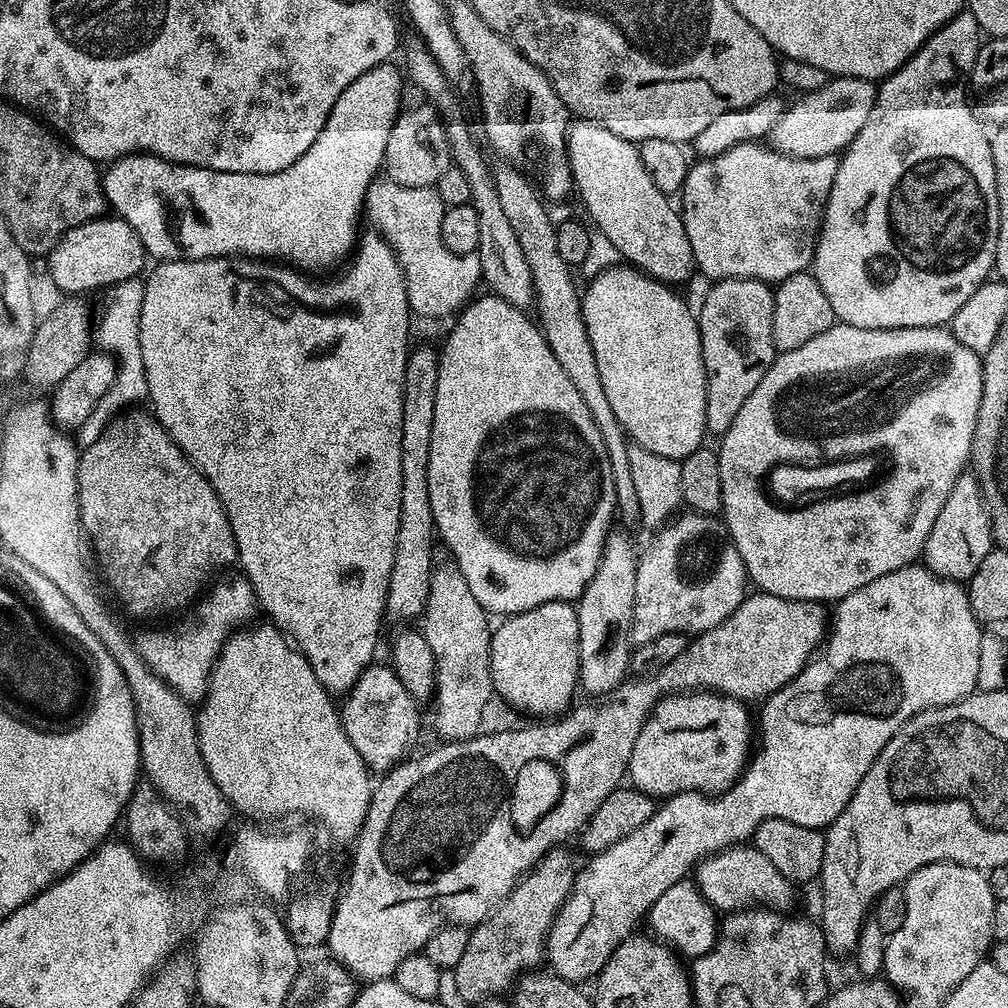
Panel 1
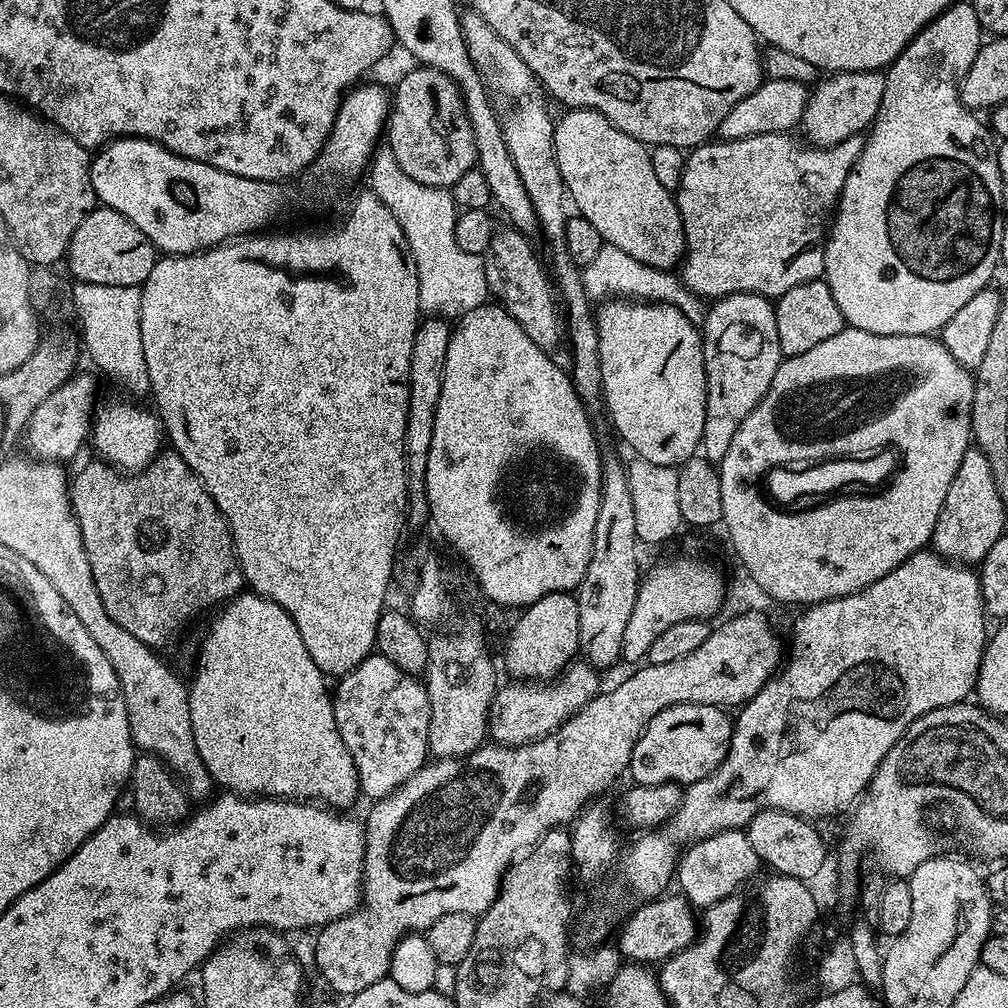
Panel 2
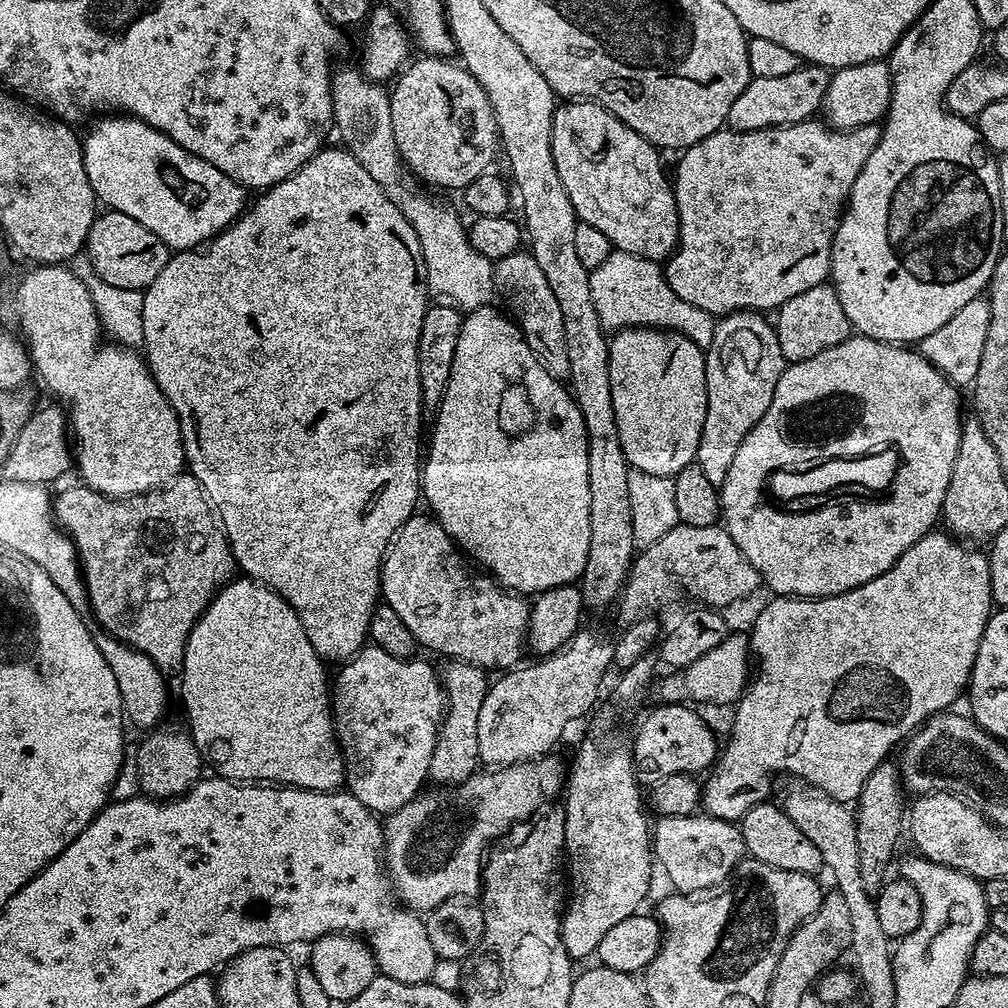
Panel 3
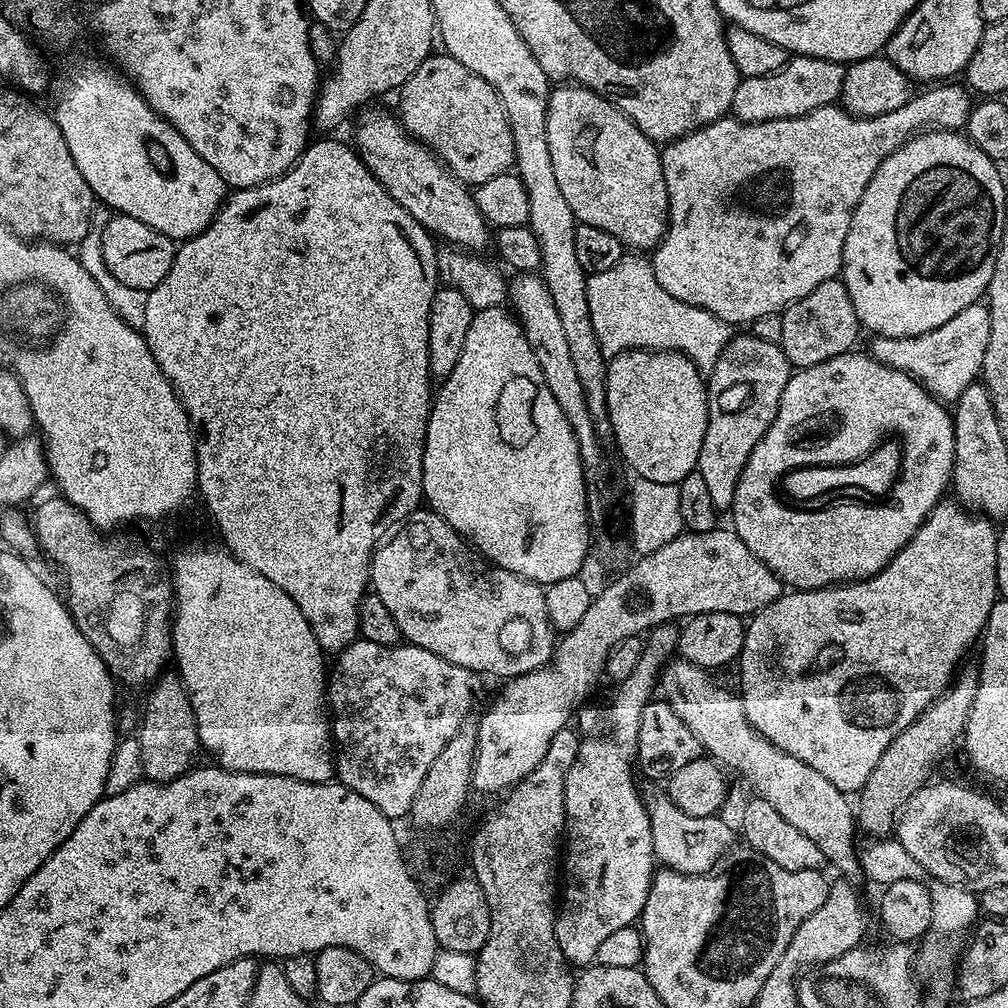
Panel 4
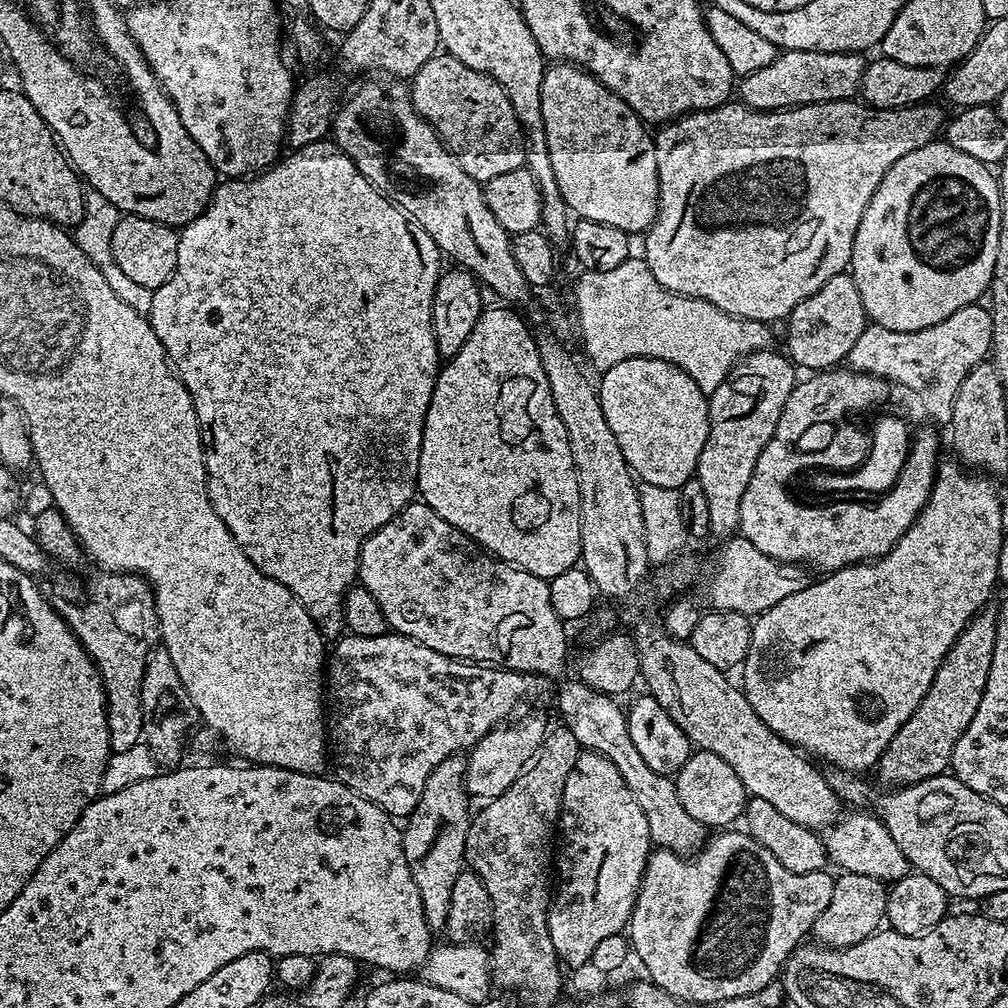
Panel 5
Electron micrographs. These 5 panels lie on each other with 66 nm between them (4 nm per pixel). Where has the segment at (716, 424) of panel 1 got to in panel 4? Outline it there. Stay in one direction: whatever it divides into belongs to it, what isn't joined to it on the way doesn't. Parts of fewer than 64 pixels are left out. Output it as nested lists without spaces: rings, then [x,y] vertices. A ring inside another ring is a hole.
[[[733,335],[728,341],[718,362],[707,373],[708,385],[708,421],[706,422],[706,438],[702,438],[702,450],[698,454],[696,471],[702,474],[710,499],[717,510],[731,509],[734,502],[734,490],[738,486],[738,478],[762,434],[770,430],[774,422],[774,414],[778,414],[778,402],[782,402],[782,390],[786,390],[786,382],[790,382],[793,374],[792,363],[780,348],[779,343],[763,340],[760,336]]]

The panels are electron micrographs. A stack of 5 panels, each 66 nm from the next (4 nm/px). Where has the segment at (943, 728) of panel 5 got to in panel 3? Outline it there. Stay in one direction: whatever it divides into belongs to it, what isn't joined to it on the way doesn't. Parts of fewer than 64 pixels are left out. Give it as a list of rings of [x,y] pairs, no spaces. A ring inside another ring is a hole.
[[[890,760],[884,761],[871,772],[856,801],[854,812],[857,824],[860,874],[866,892],[876,895],[887,881],[887,874],[894,848],[904,830],[904,809],[902,810],[904,790],[899,776],[899,767]]]

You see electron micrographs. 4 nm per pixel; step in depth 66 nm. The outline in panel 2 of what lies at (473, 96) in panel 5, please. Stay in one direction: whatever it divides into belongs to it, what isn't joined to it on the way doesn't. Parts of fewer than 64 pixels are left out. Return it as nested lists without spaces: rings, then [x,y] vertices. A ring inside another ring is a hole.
[[[423,66],[414,68],[397,82],[396,93],[391,93],[386,145],[394,152],[402,172],[415,182],[451,189],[462,174],[477,167],[474,131],[467,120],[463,94],[446,73]]]

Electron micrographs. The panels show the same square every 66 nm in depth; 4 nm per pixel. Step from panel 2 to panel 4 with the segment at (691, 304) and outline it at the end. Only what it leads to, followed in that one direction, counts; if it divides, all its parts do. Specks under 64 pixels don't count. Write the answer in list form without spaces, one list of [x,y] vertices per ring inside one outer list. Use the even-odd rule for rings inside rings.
[[[628,254],[623,260],[610,266],[610,270],[594,272],[588,276],[586,298],[590,304],[590,322],[598,338],[598,346],[606,358],[617,356],[619,352],[629,352],[631,348],[642,348],[654,352],[680,352],[696,363],[701,373],[707,374],[718,362],[728,341],[732,339],[733,329],[714,314],[686,302],[678,302],[674,294],[666,294],[654,278],[654,270],[647,259],[639,260],[639,255]]]

